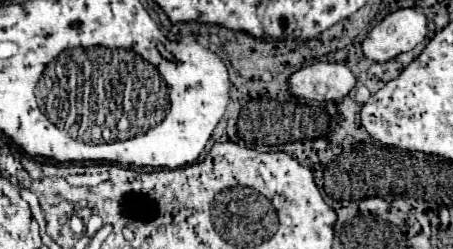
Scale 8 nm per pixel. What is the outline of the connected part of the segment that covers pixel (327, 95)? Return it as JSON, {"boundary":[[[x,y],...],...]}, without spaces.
{"boundary":[[[312,63],[288,77],[288,93],[316,101],[340,101],[354,83],[352,71],[340,63]]]}

